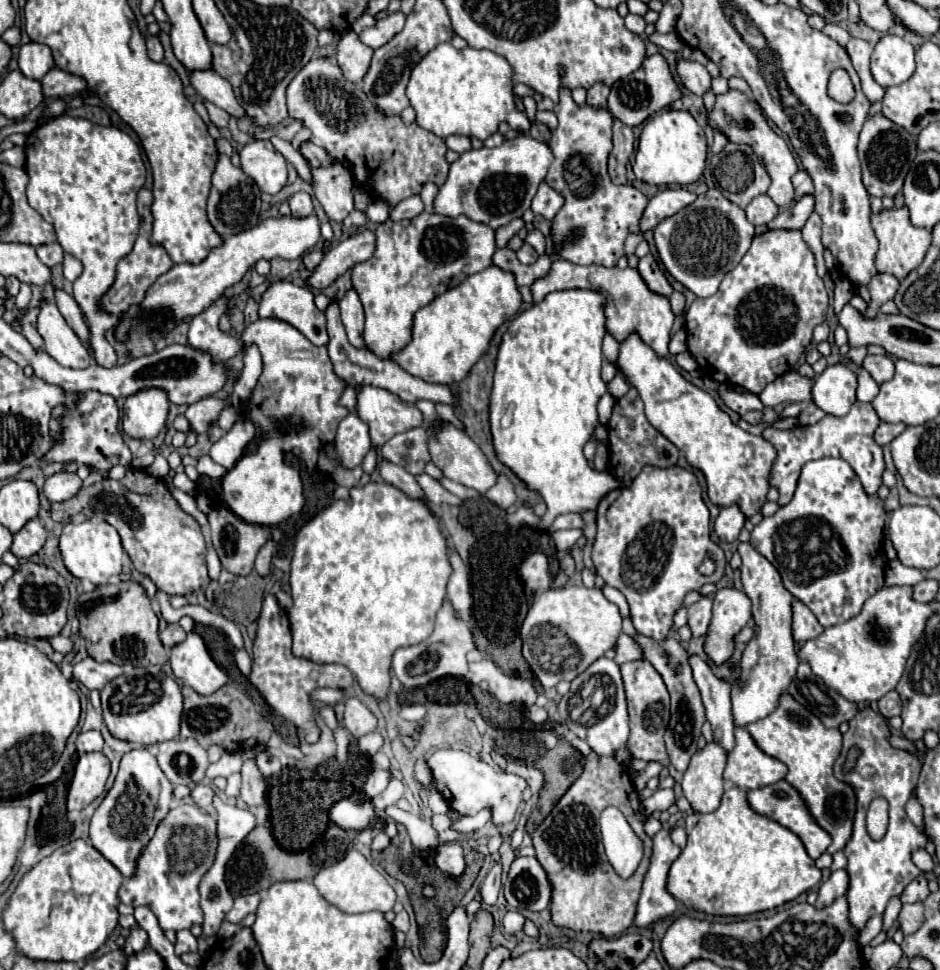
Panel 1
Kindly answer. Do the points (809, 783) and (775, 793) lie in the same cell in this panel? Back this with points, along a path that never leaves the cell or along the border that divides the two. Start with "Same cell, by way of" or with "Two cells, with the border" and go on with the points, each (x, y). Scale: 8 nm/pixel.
Two cells, with the border (788, 778), (790, 786), (793, 786), (797, 793), (800, 794), (800, 798), (804, 801), (810, 816), (816, 820), (821, 829), (824, 829), (829, 834)

